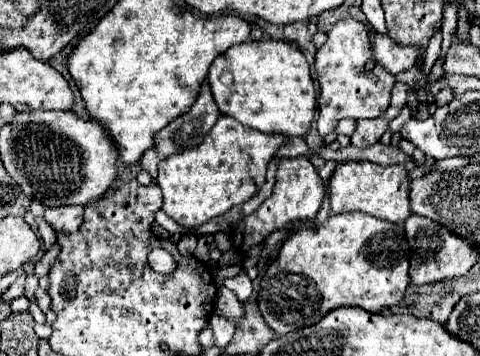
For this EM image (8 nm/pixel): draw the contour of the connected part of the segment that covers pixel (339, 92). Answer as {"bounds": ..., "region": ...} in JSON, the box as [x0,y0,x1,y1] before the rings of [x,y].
{"bounds":[316,17,396,137],"region":[[[346,17],[338,21],[328,33],[328,41],[316,51],[316,75],[320,85],[318,97],[318,133],[326,137],[334,133],[336,125],[344,117],[352,119],[374,119],[380,117],[390,105],[390,89],[396,83],[396,77],[388,73],[380,63],[368,67],[372,61],[372,43],[366,33],[366,25]]]}

